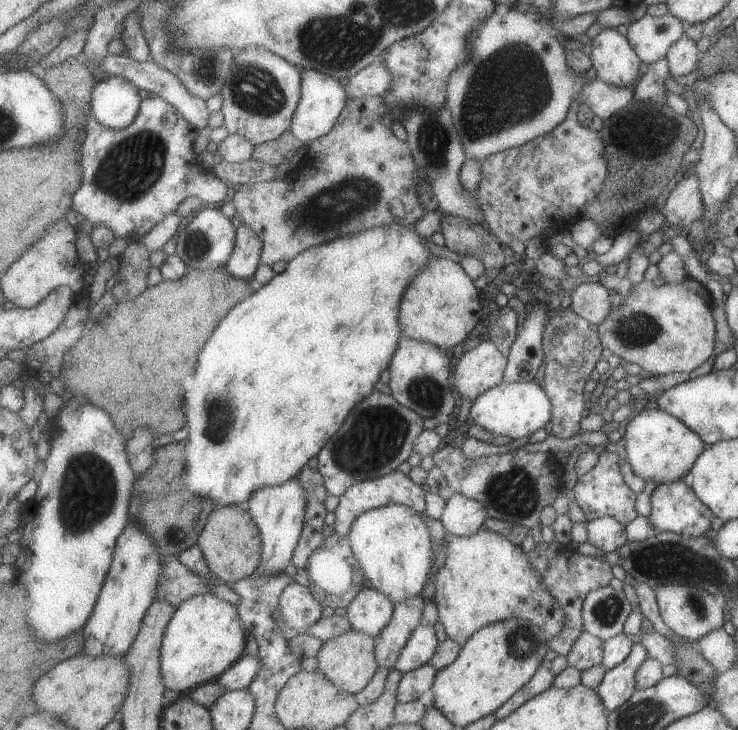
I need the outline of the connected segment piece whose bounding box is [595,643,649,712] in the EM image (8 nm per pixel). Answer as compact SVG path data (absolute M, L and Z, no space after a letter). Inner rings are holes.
M640 643L634 644L627 660L608 669L601 686L595 691L608 712L626 703L635 692L635 675L639 665L649 657Z

